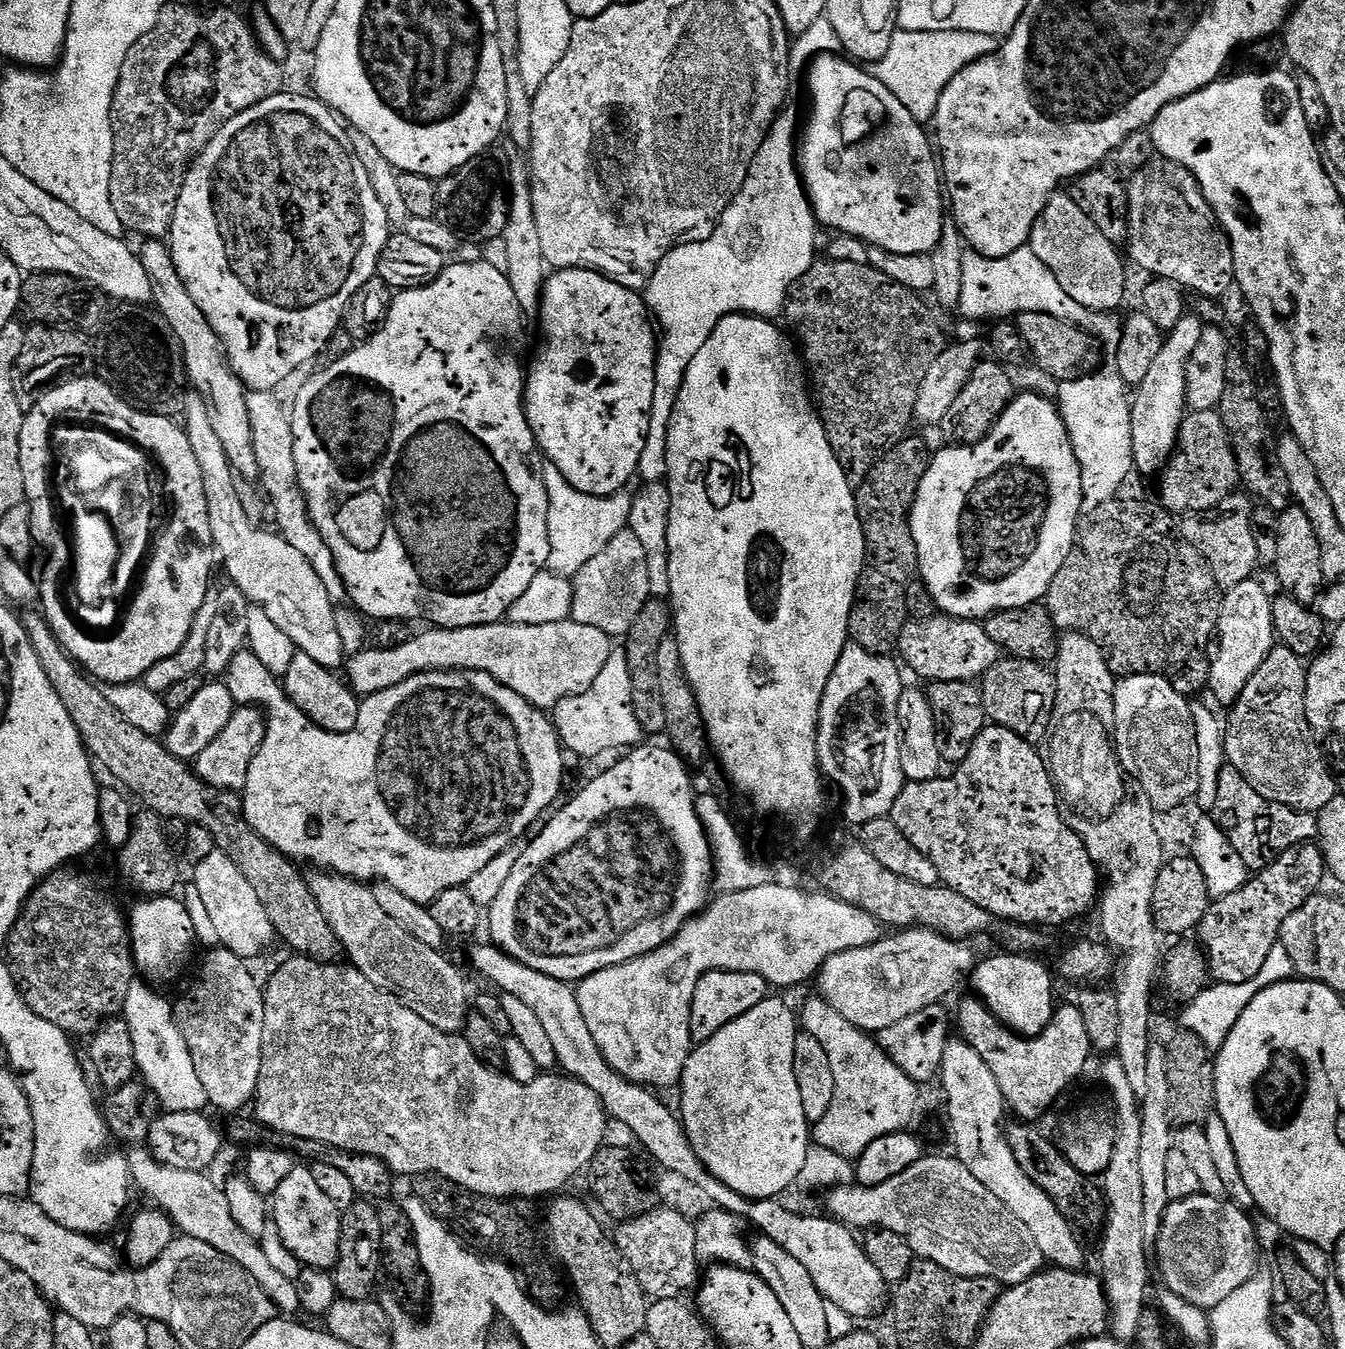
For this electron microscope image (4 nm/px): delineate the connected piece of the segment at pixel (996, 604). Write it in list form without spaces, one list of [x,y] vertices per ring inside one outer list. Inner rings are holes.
[[[1024,392],[1015,397],[1008,409],[998,418],[996,425],[988,431],[988,436],[982,438],[976,444],[963,446],[948,446],[940,453],[933,455],[928,461],[928,469],[918,486],[916,501],[917,506],[917,530],[916,540],[922,542],[921,558],[924,566],[919,572],[919,579],[924,579],[932,600],[937,604],[939,611],[945,616],[953,616],[956,620],[983,621],[985,618],[997,615],[1001,612],[1024,610],[1035,600],[1043,601],[1048,594],[1050,582],[1054,582],[1054,574],[1062,570],[1066,558],[1072,552],[1076,543],[1078,521],[1082,516],[1082,484],[1080,482],[1080,467],[1076,461],[1076,455],[1068,441],[1068,431],[1064,425],[1064,419],[1060,417],[1060,409],[1051,399],[1039,396],[1036,392]]]

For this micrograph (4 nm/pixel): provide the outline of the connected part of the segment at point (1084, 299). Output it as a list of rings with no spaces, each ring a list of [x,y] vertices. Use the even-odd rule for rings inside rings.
[[[1057,194],[1048,199],[1044,213],[1036,219],[1032,227],[1030,247],[1035,256],[1050,270],[1050,274],[1058,278],[1058,286],[1062,286],[1062,290],[1066,290],[1066,294],[1070,294],[1070,298],[1074,298],[1078,306],[1089,308],[1092,312],[1115,313],[1116,307],[1123,302],[1125,257],[1122,252],[1120,257],[1120,252],[1116,249],[1119,247],[1108,240],[1102,230],[1098,230],[1098,226],[1094,226],[1094,222],[1090,222],[1086,214],[1082,214],[1082,210],[1078,210],[1078,202],[1074,202],[1071,195]]]

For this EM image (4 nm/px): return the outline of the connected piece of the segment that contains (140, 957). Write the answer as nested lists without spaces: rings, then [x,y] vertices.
[[[171,895],[158,896],[155,898],[141,899],[141,904],[136,904],[126,916],[128,926],[128,939],[132,950],[132,959],[135,960],[139,975],[145,981],[172,980],[184,968],[188,955],[192,952],[192,939],[196,936],[196,924],[192,921],[190,913],[184,909],[180,900],[172,900]]]

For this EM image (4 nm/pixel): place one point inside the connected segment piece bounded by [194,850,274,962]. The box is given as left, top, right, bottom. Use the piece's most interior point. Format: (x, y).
(236, 917)

